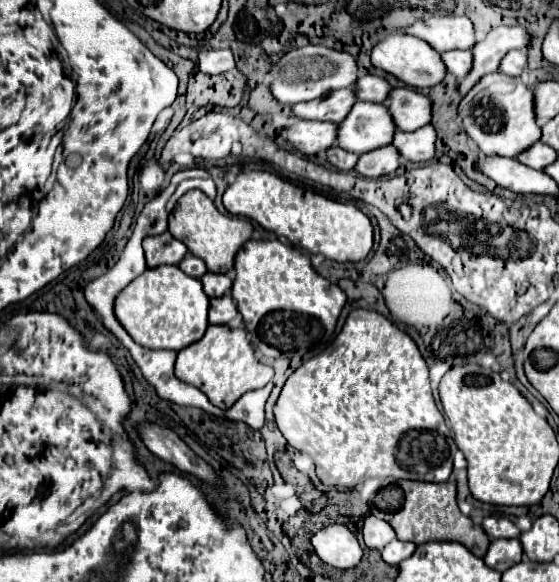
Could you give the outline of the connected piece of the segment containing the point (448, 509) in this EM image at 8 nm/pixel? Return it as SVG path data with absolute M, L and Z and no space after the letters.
M383 479L383 485L369 497L371 515L387 521L401 541L413 541L415 545L429 541L457 541L465 545L473 555L485 557L489 539L481 527L477 527L467 515L463 515L455 501L455 483L423 483L423 481L399 481Z

